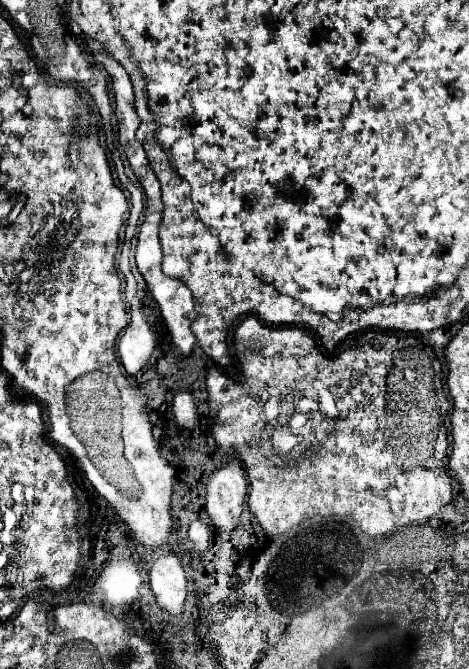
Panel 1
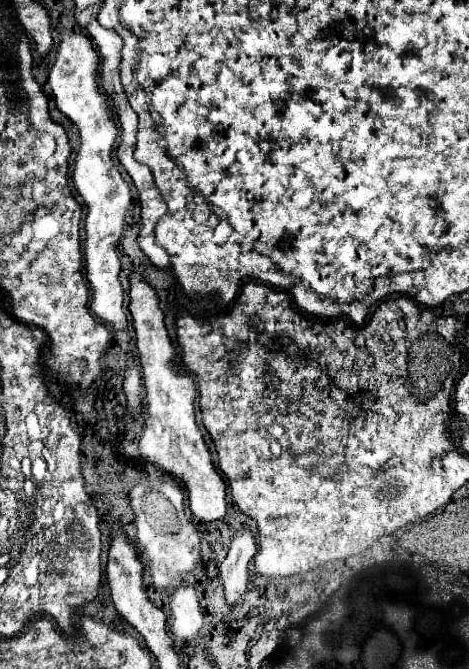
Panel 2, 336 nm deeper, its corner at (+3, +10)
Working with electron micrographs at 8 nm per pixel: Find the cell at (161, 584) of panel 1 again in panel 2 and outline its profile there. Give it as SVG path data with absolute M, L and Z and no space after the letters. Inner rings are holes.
M180 586L170 594L170 610L172 610L172 634L182 640L192 640L200 634L204 626L204 614L196 598L196 590L192 586Z

